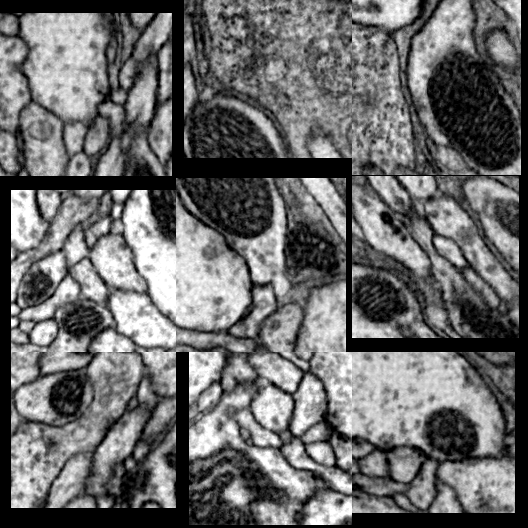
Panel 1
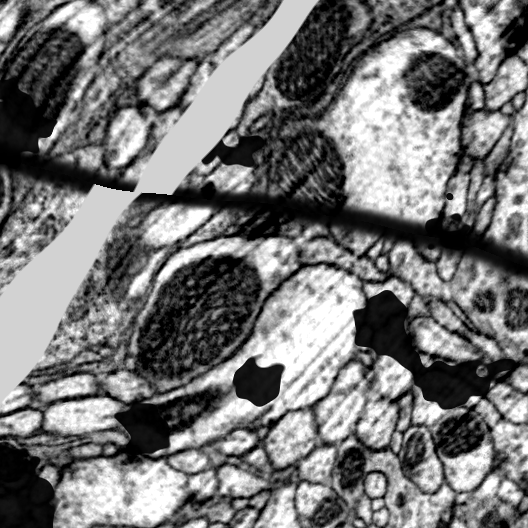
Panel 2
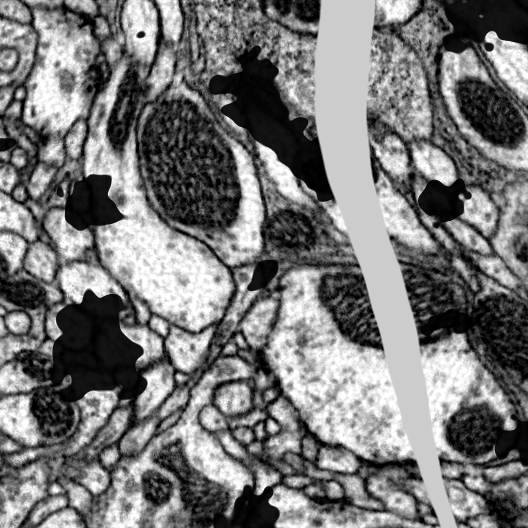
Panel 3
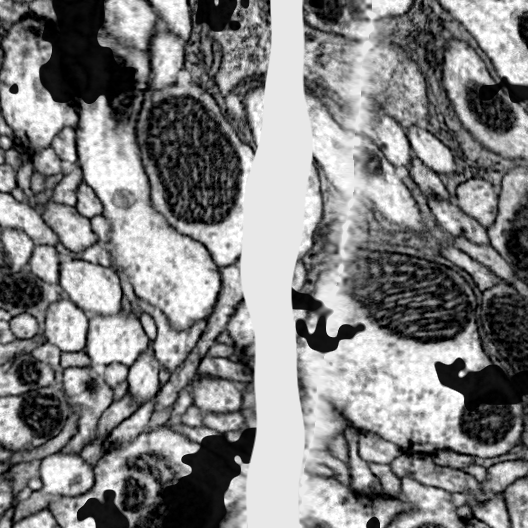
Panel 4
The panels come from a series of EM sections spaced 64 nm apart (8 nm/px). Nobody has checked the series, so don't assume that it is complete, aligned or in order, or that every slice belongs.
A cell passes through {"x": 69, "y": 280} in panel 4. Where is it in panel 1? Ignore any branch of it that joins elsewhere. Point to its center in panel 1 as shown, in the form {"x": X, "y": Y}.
{"x": 136, "y": 317}

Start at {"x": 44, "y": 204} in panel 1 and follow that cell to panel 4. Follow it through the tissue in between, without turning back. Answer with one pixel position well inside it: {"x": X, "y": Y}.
{"x": 3, "y": 178}

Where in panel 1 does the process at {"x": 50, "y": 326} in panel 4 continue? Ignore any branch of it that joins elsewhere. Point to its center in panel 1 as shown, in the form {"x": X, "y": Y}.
{"x": 111, "y": 351}

